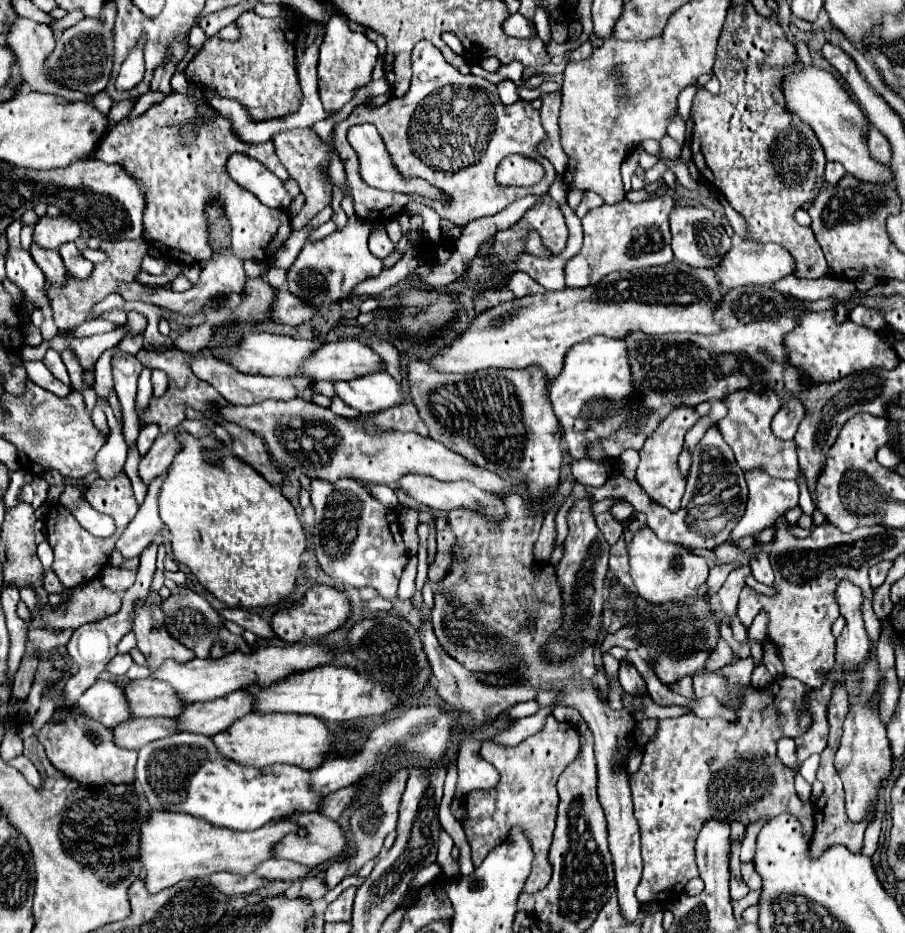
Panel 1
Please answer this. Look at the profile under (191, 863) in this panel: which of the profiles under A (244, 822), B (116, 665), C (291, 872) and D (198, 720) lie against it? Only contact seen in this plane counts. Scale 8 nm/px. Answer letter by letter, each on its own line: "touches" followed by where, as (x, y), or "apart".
A: touches (211, 822)
B: apart
C: touches (260, 863)
D: apart

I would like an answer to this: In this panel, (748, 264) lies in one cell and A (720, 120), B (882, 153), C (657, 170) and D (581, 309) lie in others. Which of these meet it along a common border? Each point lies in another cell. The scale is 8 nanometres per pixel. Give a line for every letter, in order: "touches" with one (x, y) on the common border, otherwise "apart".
A: touches (781, 247)
B: apart
C: apart
D: touches (717, 279)

